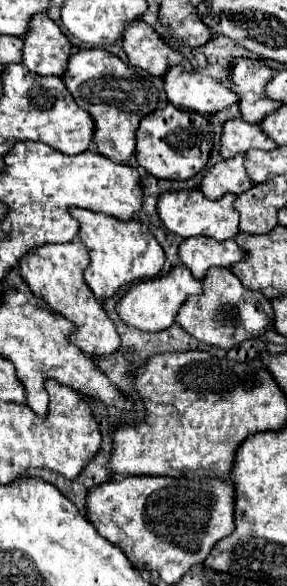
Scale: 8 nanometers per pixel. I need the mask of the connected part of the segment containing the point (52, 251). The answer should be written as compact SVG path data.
M72 240L66 244L44 244L42 248L34 248L22 256L20 274L28 282L32 292L36 292L36 296L48 302L50 310L60 312L76 326L74 334L68 338L70 344L76 344L84 354L106 356L118 350L120 338L114 324L106 316L102 302L94 296L94 292L82 278L88 262L88 250L80 240Z

